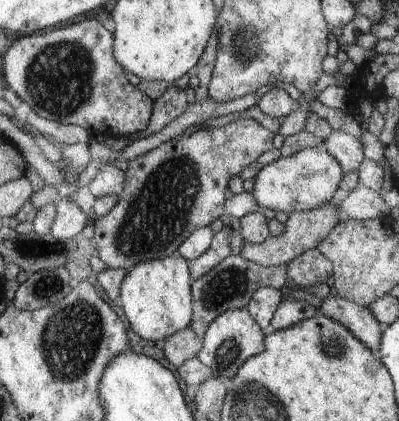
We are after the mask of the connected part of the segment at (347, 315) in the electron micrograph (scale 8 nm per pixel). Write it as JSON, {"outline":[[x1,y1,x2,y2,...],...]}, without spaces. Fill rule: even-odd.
{"outline":[[332,293,321,301,323,315,331,317,339,324,346,325,351,334,367,345,376,355,379,353,383,328,368,308,363,308,351,300]]}

